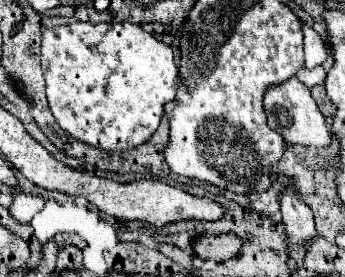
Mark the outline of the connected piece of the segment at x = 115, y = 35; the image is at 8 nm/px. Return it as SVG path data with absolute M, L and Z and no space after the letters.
M74 22L42 32L40 64L46 80L48 106L54 120L70 136L100 150L132 150L144 144L158 128L164 104L176 96L178 68L172 48L156 40L144 28L128 22L90 24Z

